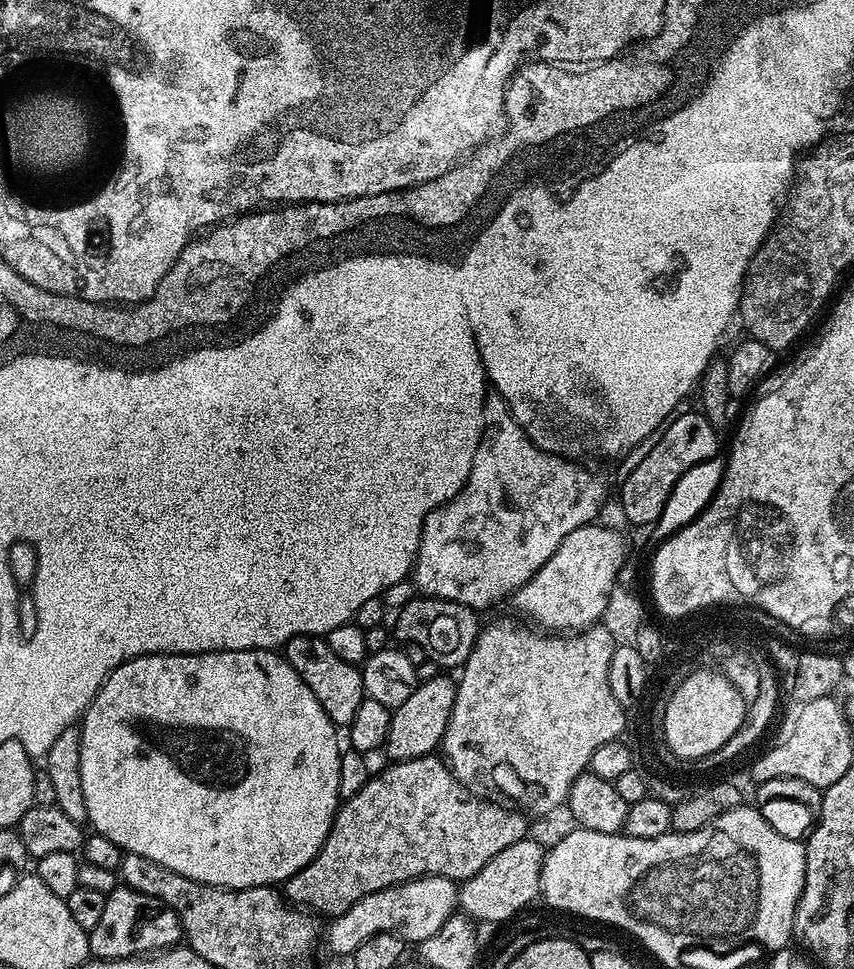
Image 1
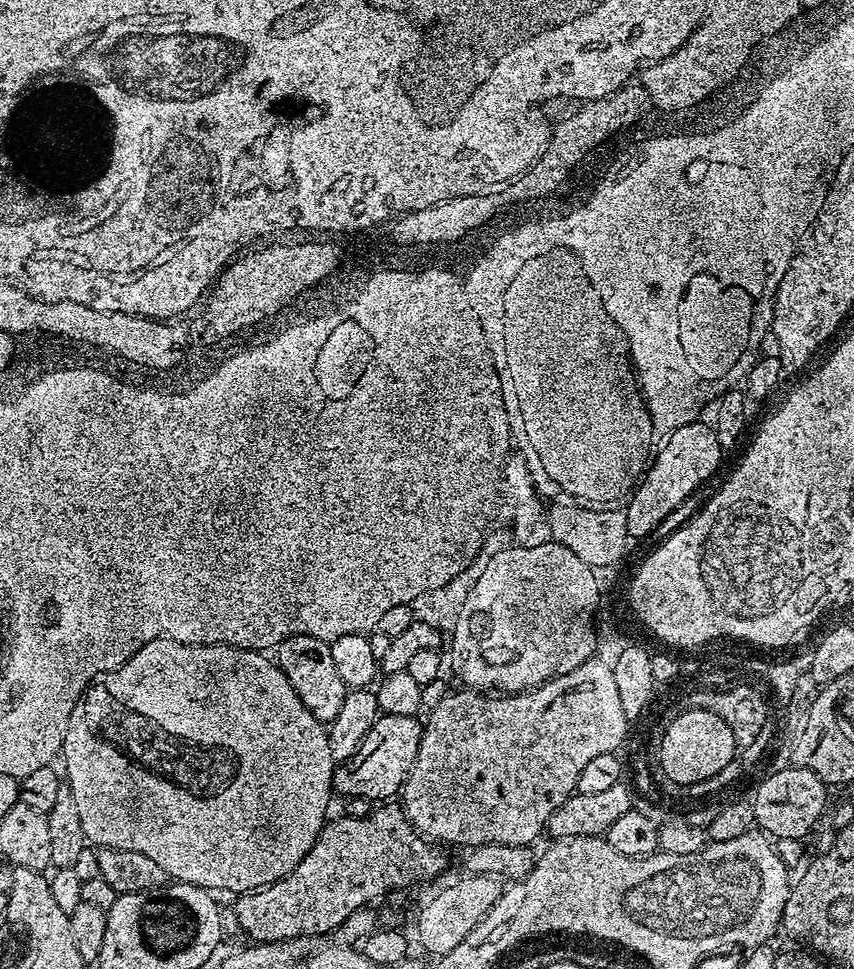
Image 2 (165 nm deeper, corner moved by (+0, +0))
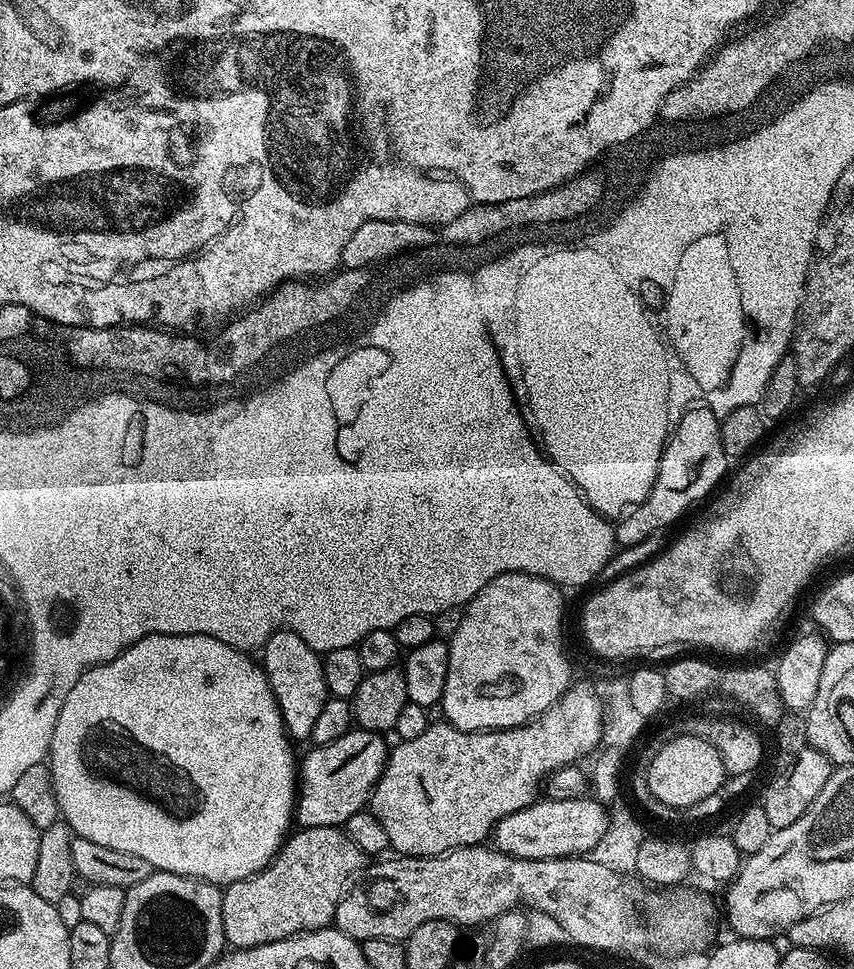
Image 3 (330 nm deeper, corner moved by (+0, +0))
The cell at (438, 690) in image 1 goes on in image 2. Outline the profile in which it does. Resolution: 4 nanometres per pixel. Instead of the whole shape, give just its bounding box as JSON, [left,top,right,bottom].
[332,714,424,802]

